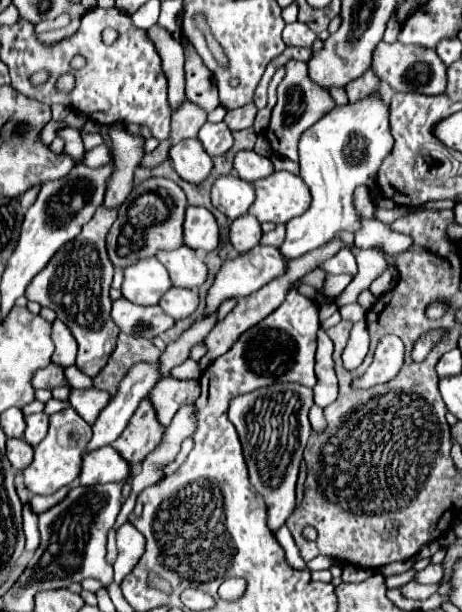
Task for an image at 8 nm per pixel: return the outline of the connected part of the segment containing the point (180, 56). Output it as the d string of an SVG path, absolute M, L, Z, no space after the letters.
M154 25L148 29L150 39L154 41L158 55L162 59L162 67L164 67L164 75L168 79L168 101L170 107L178 107L186 97L184 97L184 51L180 47L180 43L172 37L172 33L168 33L164 27Z

